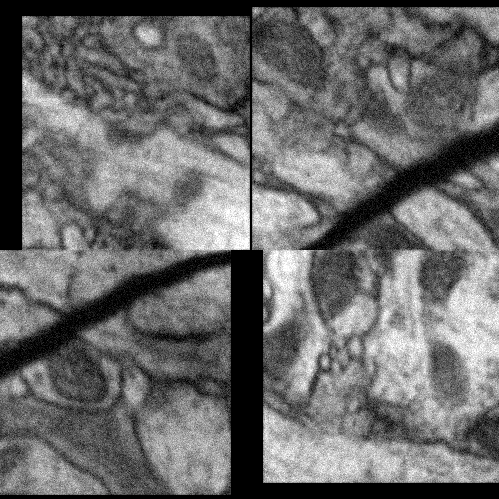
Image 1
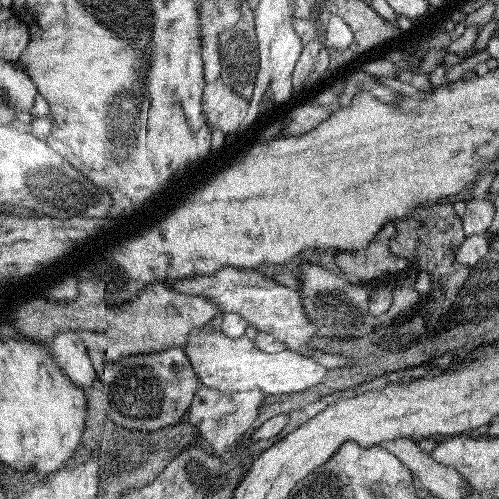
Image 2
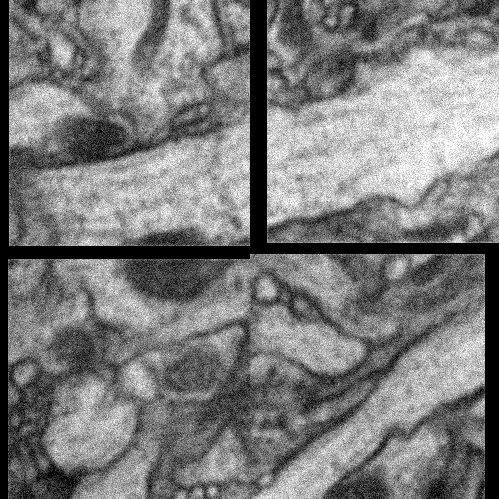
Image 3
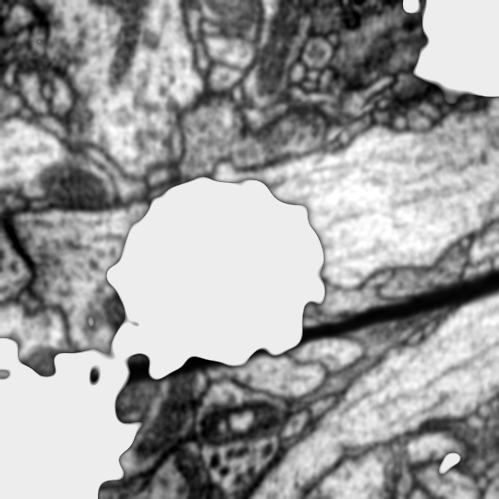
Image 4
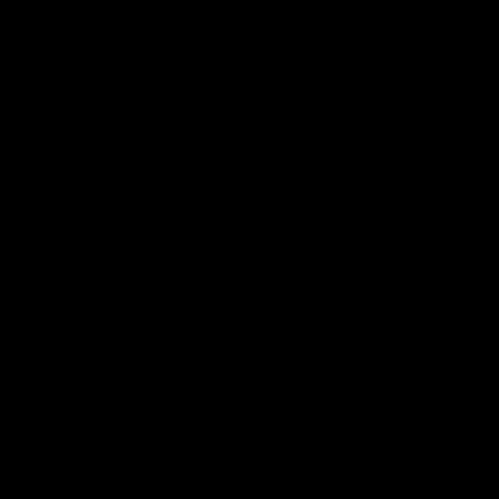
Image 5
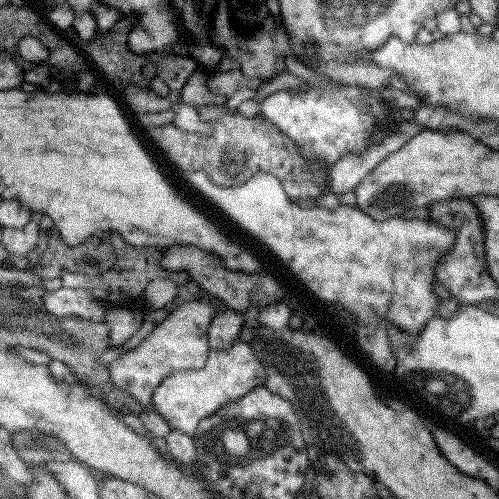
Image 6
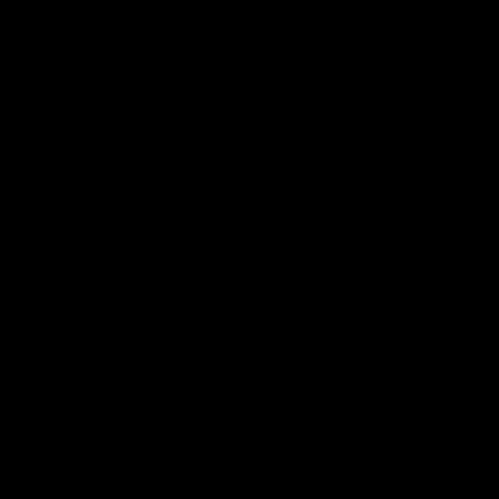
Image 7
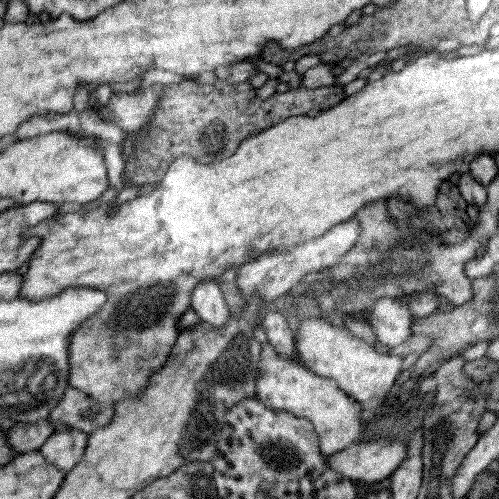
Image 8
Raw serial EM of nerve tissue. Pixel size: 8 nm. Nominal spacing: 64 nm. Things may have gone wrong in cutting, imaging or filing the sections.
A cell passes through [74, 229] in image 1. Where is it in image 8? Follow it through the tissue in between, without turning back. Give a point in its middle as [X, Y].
[482, 168]

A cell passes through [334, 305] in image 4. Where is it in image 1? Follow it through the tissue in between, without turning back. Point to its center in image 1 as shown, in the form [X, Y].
[405, 28]

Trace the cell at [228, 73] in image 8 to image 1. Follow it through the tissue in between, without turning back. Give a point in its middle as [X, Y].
[358, 319]

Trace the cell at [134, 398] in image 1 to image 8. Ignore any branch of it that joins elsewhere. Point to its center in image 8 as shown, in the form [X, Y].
[62, 450]

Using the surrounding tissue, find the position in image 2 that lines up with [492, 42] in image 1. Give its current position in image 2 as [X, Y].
[280, 259]

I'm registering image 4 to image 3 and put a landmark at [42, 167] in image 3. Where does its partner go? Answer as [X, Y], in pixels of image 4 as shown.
[17, 212]

